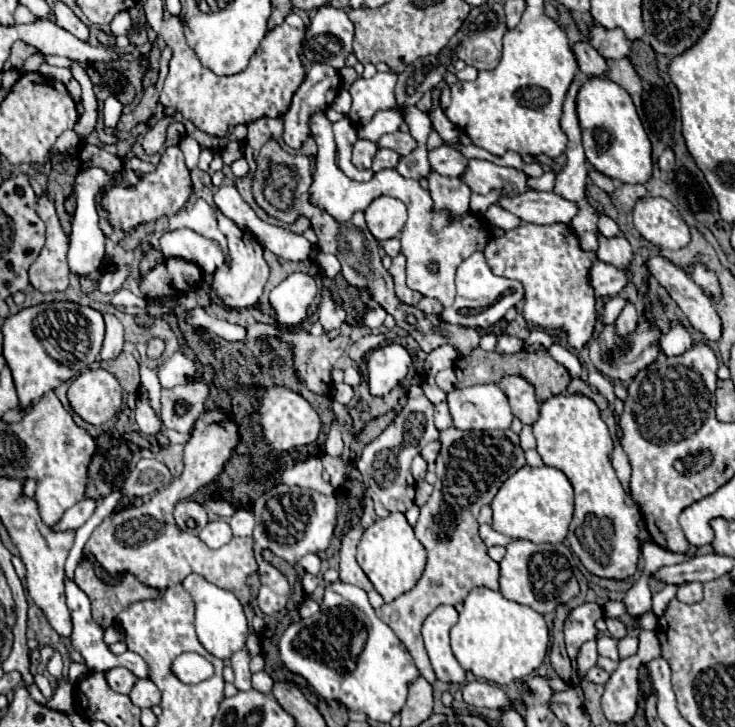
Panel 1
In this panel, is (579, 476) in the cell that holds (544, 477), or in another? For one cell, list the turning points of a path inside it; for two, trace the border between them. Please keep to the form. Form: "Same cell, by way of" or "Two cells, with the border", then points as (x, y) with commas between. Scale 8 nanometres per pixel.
Two cells, with the border (544, 465), (558, 468), (558, 470), (564, 472), (574, 489), (575, 510), (573, 520), (569, 525), (567, 538)

